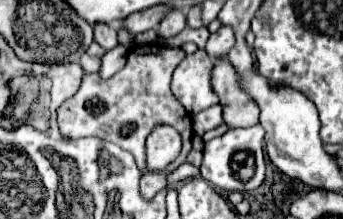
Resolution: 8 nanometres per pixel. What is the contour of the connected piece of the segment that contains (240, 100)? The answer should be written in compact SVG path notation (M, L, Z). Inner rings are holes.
M216 58L212 68L212 90L220 98L224 108L224 122L230 128L248 128L258 124L258 104L242 90L242 82L238 82L238 72L230 66L228 58Z

